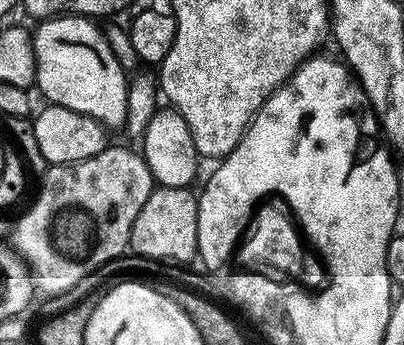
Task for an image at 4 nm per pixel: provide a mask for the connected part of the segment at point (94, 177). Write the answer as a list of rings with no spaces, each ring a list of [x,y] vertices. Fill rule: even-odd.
[[[115,145],[105,147],[102,153],[86,161],[56,165],[51,171],[52,175],[45,177],[44,187],[38,191],[44,203],[33,198],[27,208],[32,219],[36,219],[36,247],[28,251],[32,259],[27,266],[44,267],[44,255],[52,255],[52,251],[48,251],[48,219],[44,219],[44,215],[52,215],[52,211],[56,211],[56,207],[64,207],[64,203],[76,203],[72,211],[64,211],[64,215],[60,215],[60,223],[56,223],[52,231],[64,231],[64,235],[68,235],[68,243],[80,243],[80,247],[76,247],[76,280],[83,284],[95,267],[129,250],[132,226],[138,213],[142,213],[142,205],[146,205],[146,197],[150,197],[154,190],[154,180],[143,154],[136,152],[135,155]]]

